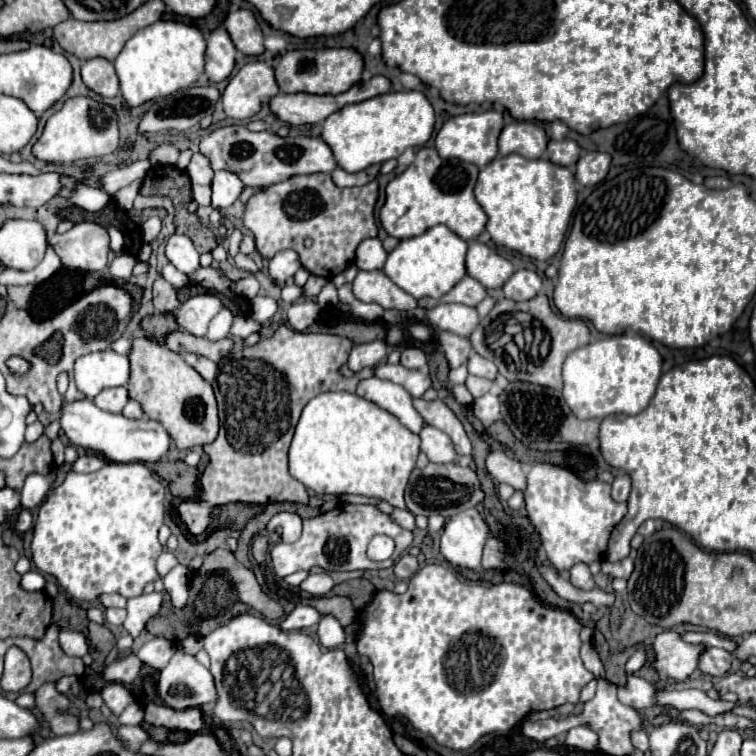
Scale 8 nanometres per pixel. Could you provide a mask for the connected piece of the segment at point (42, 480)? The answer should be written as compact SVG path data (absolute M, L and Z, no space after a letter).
M28 476L24 482L24 488L20 490L22 506L24 508L38 506L46 498L48 490L52 488L52 482L54 482L54 476Z

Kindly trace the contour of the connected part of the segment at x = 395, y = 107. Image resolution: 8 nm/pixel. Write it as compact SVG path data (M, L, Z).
M418 90L391 91L364 102L346 104L322 122L322 140L330 146L338 166L360 172L372 164L398 158L408 146L422 146L434 132L434 108Z

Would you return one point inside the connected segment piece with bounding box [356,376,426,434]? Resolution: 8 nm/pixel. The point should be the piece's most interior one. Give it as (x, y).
(390, 396)

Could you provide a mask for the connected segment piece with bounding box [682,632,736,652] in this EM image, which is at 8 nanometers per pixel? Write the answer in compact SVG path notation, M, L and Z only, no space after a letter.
M684 632L682 634L682 640L688 642L688 644L704 644L704 646L718 646L718 648L726 648L726 650L734 650L736 648L736 642L730 640L730 638L724 638L724 636L718 636L718 634L712 634L712 632Z

